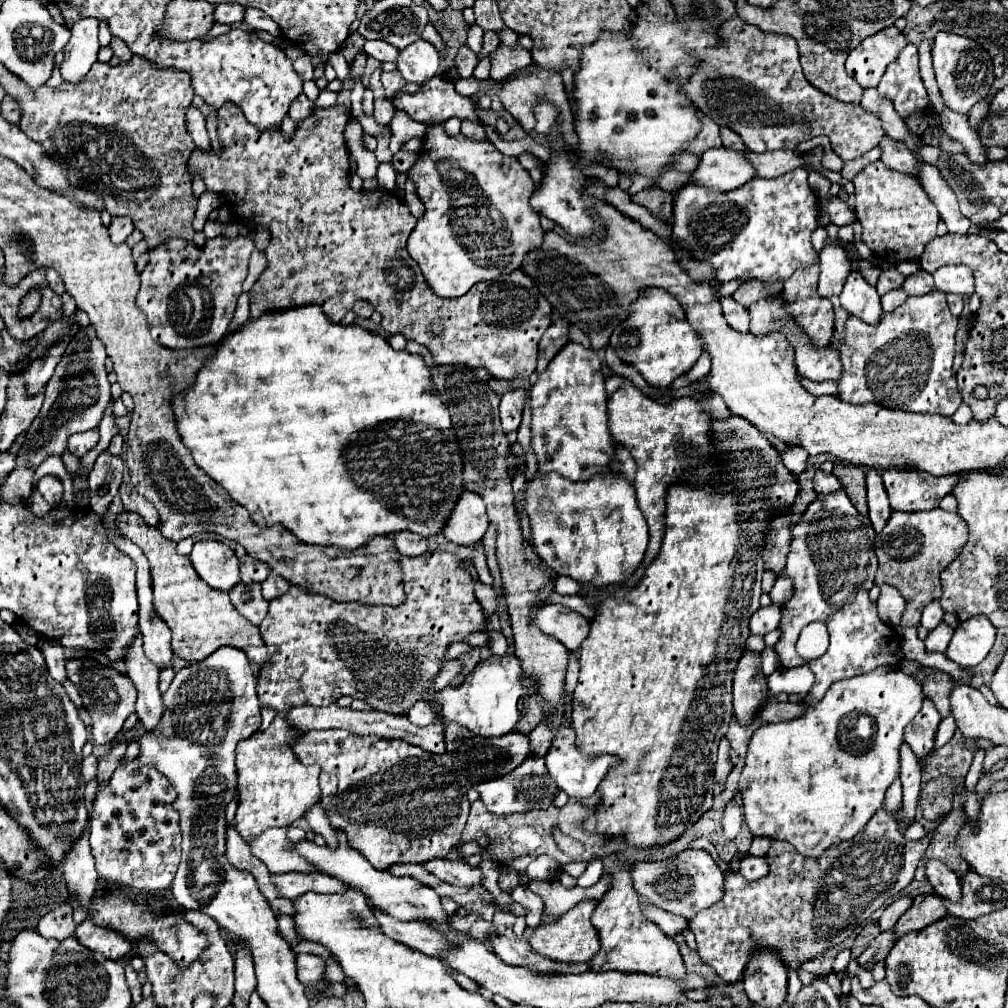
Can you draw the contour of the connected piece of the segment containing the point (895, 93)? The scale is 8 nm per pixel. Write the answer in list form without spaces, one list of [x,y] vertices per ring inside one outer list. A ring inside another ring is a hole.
[[[907,44],[895,62],[891,62],[877,86],[879,94],[889,98],[895,112],[901,118],[909,118],[915,112],[935,112],[927,88],[919,76],[917,46]]]

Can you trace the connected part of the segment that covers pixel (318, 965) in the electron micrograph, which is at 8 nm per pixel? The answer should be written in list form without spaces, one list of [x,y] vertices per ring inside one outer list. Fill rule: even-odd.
[[[297,954],[297,978],[299,982],[307,984],[317,984],[323,978],[323,968],[325,960],[315,956],[315,954]]]

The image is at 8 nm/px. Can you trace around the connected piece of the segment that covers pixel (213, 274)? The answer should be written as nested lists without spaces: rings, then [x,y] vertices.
[[[217,236],[203,246],[171,238],[149,250],[149,262],[141,272],[137,306],[149,322],[155,342],[175,350],[219,342],[231,324],[253,250],[255,244],[249,236],[237,236],[235,240]]]

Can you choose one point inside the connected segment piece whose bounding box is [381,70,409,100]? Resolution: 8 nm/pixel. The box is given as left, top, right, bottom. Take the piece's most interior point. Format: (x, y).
(393, 81)

